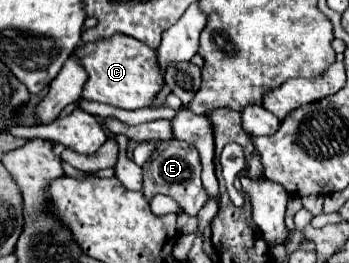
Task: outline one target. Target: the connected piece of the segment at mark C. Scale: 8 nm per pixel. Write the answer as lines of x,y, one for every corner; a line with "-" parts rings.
112,35
112,39
98,39
94,43
82,43
72,51
72,57
80,59
88,73
88,81
82,89
82,99
108,103
120,109
148,107
154,95
162,89
162,77
156,67
156,53
126,35

